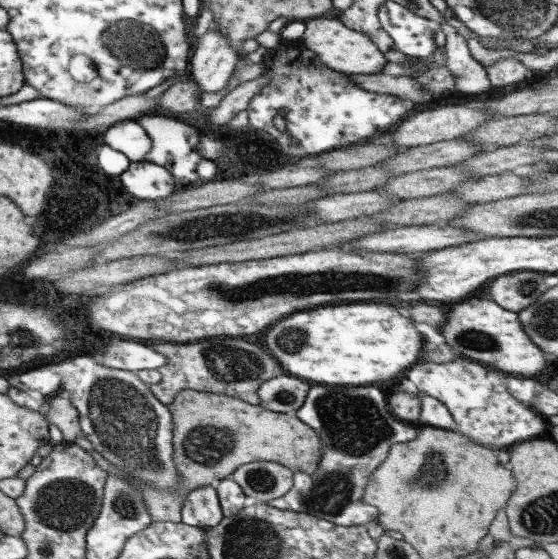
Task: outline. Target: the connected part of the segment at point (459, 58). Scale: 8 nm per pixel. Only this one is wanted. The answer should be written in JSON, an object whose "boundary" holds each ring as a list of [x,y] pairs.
{"boundary":[[[445,21],[438,24],[439,31],[445,34],[444,66],[453,74],[453,90],[463,95],[477,95],[489,90],[492,86],[486,78],[486,70],[470,57],[465,39]]]}

